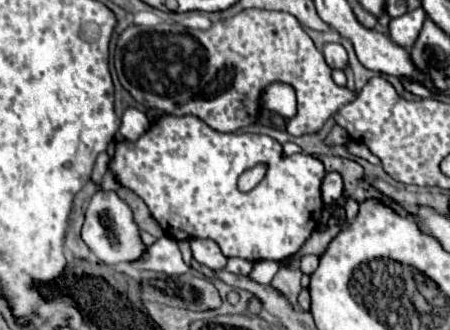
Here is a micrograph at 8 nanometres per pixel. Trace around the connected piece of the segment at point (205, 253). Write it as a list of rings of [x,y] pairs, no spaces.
[[[194,238],[194,240],[190,240],[190,250],[192,250],[192,256],[196,262],[212,268],[214,272],[224,270],[226,262],[228,262],[228,258],[218,250],[218,244],[214,240]]]

